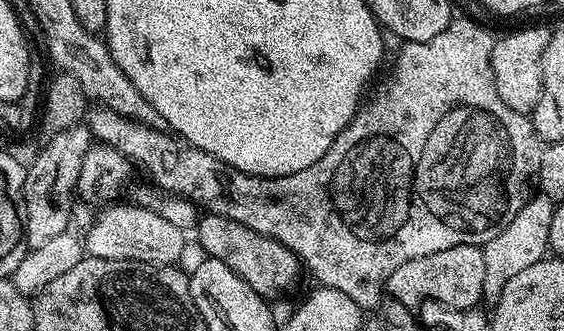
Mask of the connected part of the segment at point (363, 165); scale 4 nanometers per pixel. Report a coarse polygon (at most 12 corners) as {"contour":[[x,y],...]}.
{"contour":[[477,19],[403,43],[320,162],[249,176],[101,106],[162,191],[383,303],[500,235],[544,144]]}

